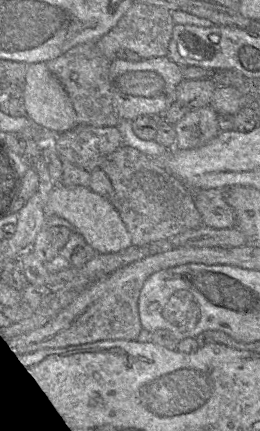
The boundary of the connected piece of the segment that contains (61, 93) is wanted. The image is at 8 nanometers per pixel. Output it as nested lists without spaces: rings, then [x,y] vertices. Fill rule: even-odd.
[[[46,62],[31,63],[27,66],[22,99],[26,116],[40,127],[61,133],[77,126],[72,101],[61,82],[47,67]]]

